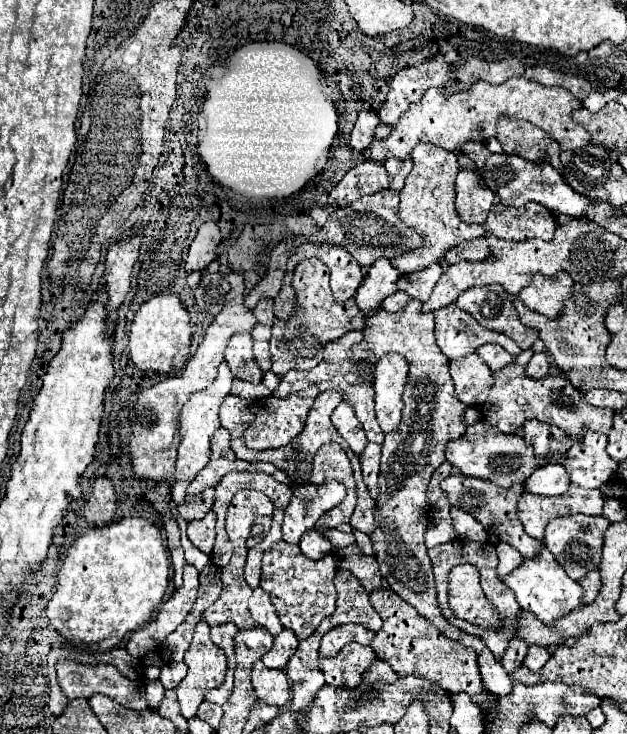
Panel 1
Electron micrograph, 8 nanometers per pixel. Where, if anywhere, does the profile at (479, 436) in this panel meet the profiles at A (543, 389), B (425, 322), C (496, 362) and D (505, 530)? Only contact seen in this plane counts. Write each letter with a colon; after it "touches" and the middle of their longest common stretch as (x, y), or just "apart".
A: touches (499, 429)
B: touches (452, 440)
C: apart
D: touches (487, 480)

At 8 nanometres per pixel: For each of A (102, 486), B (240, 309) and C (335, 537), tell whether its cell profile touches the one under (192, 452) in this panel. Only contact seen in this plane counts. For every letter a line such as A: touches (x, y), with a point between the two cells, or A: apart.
A: apart
B: touches (180, 412)
C: apart

